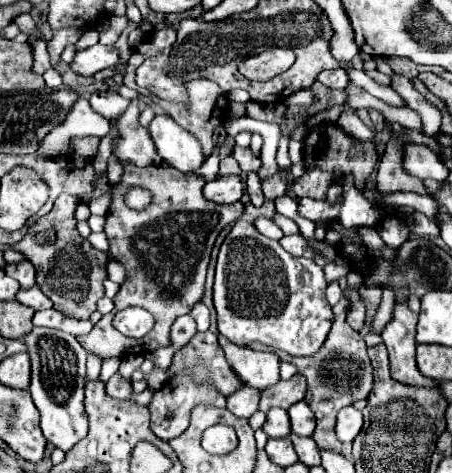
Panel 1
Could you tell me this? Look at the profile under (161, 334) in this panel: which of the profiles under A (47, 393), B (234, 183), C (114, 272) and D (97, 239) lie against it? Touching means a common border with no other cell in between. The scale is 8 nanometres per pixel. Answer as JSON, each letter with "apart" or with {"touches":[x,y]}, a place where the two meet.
{"A":{"touches":[81,345]},"B":{"touches":[213,201]},"C":{"touches":[123,266]},"D":{"touches":[108,240]}}

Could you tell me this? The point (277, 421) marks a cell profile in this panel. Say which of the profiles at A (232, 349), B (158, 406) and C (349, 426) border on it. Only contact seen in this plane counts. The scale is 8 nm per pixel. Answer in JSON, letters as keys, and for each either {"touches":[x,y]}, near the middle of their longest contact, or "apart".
{"A":"apart","B":"apart","C":"apart"}

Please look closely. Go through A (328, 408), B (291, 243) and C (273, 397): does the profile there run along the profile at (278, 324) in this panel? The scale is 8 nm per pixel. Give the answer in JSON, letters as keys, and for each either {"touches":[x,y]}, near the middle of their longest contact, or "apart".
{"A":{"touches":[297,355]},"B":{"touches":[292,254]},"C":"apart"}

